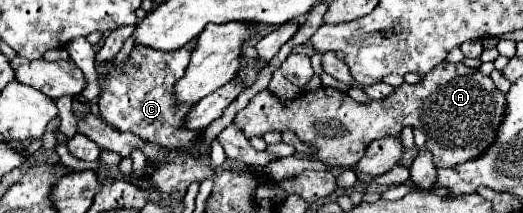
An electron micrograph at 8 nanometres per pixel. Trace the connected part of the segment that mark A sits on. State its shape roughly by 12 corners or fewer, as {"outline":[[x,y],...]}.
{"outline":[[463,62],[359,104],[325,86],[235,116],[247,138],[293,130],[355,166],[373,140],[425,132],[437,168],[493,144],[505,94]]}

